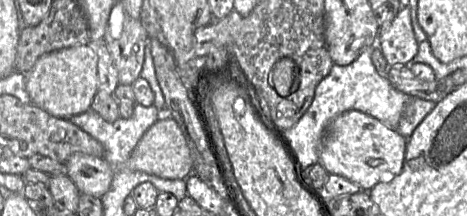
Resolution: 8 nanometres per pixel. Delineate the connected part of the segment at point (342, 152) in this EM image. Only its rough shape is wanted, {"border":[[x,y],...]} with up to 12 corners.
{"border":[[357,110],[319,149],[328,174],[369,191],[403,170],[407,139]]}

